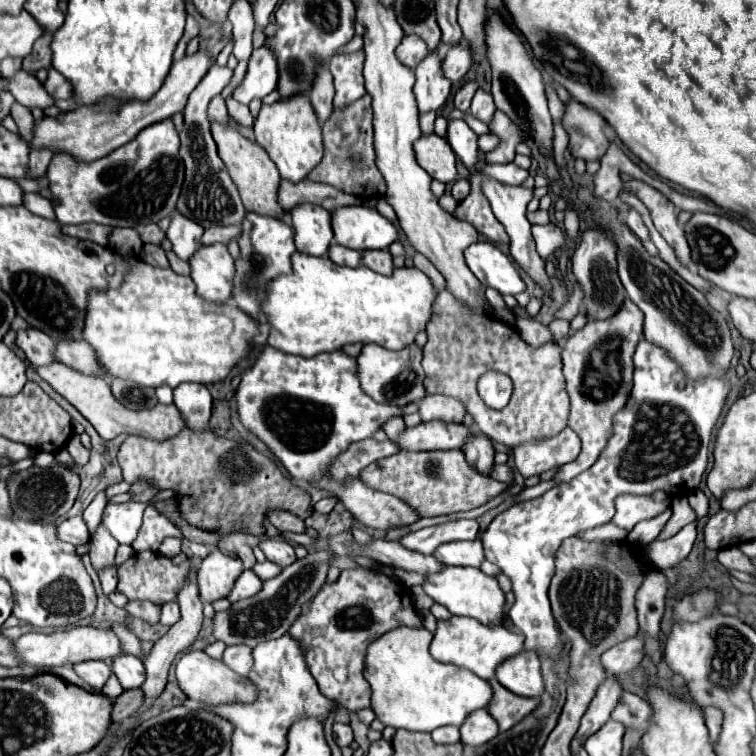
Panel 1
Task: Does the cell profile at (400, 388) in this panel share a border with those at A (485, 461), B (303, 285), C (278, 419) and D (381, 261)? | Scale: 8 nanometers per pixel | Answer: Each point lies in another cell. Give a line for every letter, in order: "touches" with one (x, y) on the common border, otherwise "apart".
A: apart
B: touches (386, 348)
C: touches (366, 392)
D: apart

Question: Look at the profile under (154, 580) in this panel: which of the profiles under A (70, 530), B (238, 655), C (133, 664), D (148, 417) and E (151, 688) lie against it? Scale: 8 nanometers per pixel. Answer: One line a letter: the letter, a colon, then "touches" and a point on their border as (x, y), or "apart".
A: apart
B: apart
C: apart
D: apart
E: touches (184, 586)

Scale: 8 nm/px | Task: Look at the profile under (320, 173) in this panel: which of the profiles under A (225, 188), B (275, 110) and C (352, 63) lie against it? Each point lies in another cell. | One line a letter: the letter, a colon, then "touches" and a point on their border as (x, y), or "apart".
A: apart
B: touches (323, 150)
C: touches (350, 102)

